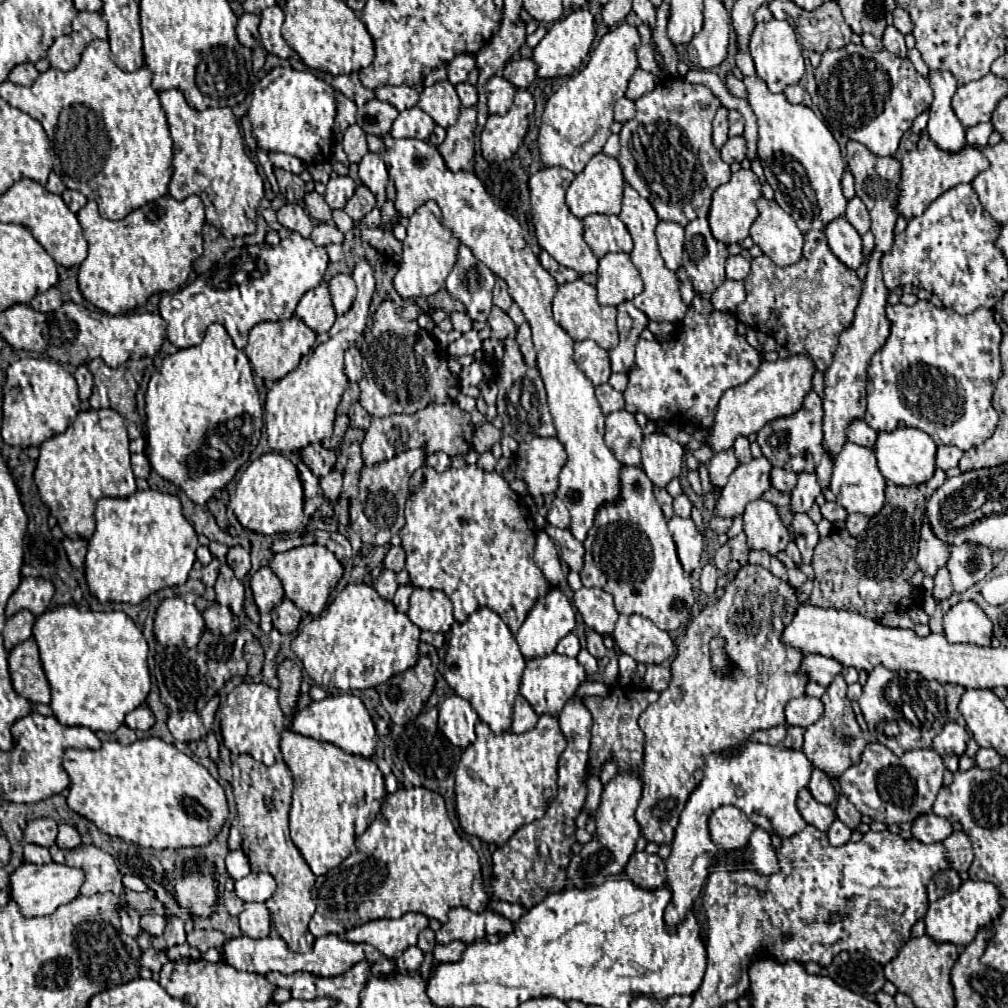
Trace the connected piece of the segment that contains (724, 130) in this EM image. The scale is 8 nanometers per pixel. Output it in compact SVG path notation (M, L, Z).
M724 105L716 111L712 139L714 139L714 145L716 145L718 149L720 149L720 147L724 145L724 141L728 139L728 109L726 109Z

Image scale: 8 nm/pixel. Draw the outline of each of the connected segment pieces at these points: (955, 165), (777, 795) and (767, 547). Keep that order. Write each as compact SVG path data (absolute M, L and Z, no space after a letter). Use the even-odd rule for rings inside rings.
M920 135L918 147L914 151L906 151L900 161L900 183L898 183L898 201L896 201L896 213L902 217L916 217L922 215L924 209L940 197L944 191L960 185L960 183L970 183L980 171L988 167L988 159L982 155L980 149L964 147L960 153L944 153L940 151L928 135Z
M748 741L744 751L732 759L718 753L706 757L704 777L686 801L672 841L672 853L666 859L666 887L672 893L672 899L664 911L668 933L676 933L686 913L692 911L694 901L710 875L710 867L716 863L718 847L710 841L706 825L710 813L722 805L736 805L756 827L762 827L764 831L768 831L770 835L778 835L780 839L792 837L806 827L806 821L796 807L796 797L798 791L808 785L812 769L812 763L802 751L784 749L780 745L772 747L756 741Z
M764 499L748 503L742 521L750 549L776 555L778 551L784 551L790 541L788 531L776 513L776 507Z

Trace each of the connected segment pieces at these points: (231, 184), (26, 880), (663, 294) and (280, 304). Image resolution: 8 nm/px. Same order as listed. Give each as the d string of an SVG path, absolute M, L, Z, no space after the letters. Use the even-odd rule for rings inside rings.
M178 89L160 91L160 103L174 141L174 173L168 193L176 201L184 201L190 195L200 197L206 207L206 221L226 239L252 235L256 231L256 207L264 197L264 185L256 165L244 151L240 125L232 109L196 111Z
M22 863L10 873L10 899L18 903L20 913L24 917L38 917L38 915L50 915L60 905L74 901L80 895L80 885L84 881L84 871L68 865L48 863L48 865L34 865L34 863Z
M628 183L624 185L624 199L622 199L622 211L618 215L622 219L622 223L626 225L626 229L630 231L632 239L634 239L634 249L630 253L632 257L632 263L636 265L636 269L640 271L640 277L644 281L644 291L640 295L636 295L632 299L632 303L642 311L646 313L646 317L650 321L682 321L686 311L688 311L688 305L682 303L682 297L680 297L680 287L678 287L678 279L676 279L676 273L672 273L670 269L666 269L660 253L658 253L658 245L656 245L656 235L654 235L654 229L658 225L658 215L656 211L652 209L652 205L642 199Z
M292 233L290 237L282 239L278 245L252 245L250 251L246 247L230 249L218 265L208 269L206 273L198 275L190 285L178 289L172 294L163 294L159 301L159 312L166 321L166 335L172 345L178 349L200 345L204 339L204 331L210 323L222 323L232 337L236 349L244 349L248 341L248 331L262 321L286 321L294 315L294 309L302 295L322 283L324 271L328 267L328 253L324 247L316 247L310 239L302 237L300 233Z

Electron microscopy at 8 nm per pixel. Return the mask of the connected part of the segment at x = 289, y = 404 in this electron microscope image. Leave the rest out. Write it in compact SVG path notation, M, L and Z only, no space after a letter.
M360 261L352 273L358 295L348 313L340 315L332 329L328 331L328 339L312 349L306 357L300 359L300 365L290 371L286 377L274 383L274 387L266 395L266 431L268 431L268 445L278 453L294 453L304 449L306 445L320 443L332 437L332 425L336 417L336 407L340 405L342 393L348 387L348 377L344 375L344 351L354 347L356 341L362 337L366 321L368 321L368 307L374 293L374 275L368 261Z

